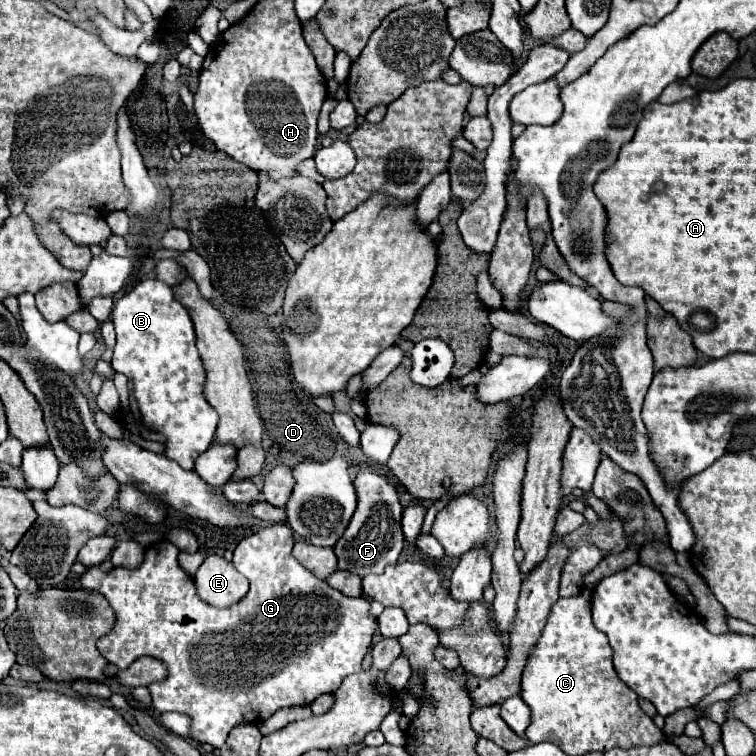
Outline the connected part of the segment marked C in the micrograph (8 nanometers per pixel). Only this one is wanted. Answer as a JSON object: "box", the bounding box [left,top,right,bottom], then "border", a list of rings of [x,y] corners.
{"box":[520,595,664,755],"border":[[[582,595],[554,603],[540,641],[532,647],[522,671],[520,697],[532,713],[526,739],[530,743],[552,741],[568,755],[664,741],[662,729],[640,709],[636,693],[624,683],[620,691],[620,679],[612,665],[612,647],[608,637],[594,627],[590,603]]]}

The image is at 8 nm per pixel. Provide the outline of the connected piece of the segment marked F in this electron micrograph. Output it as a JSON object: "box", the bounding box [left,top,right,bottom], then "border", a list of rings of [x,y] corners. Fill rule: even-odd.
{"box":[334,473,404,577],"border":[[[358,473],[354,487],[358,493],[358,509],[342,539],[338,539],[338,543],[334,545],[334,553],[338,557],[338,569],[366,577],[370,573],[382,573],[386,565],[394,565],[398,561],[398,555],[404,547],[404,535],[400,527],[402,505],[398,501],[396,489],[378,473]]]}

